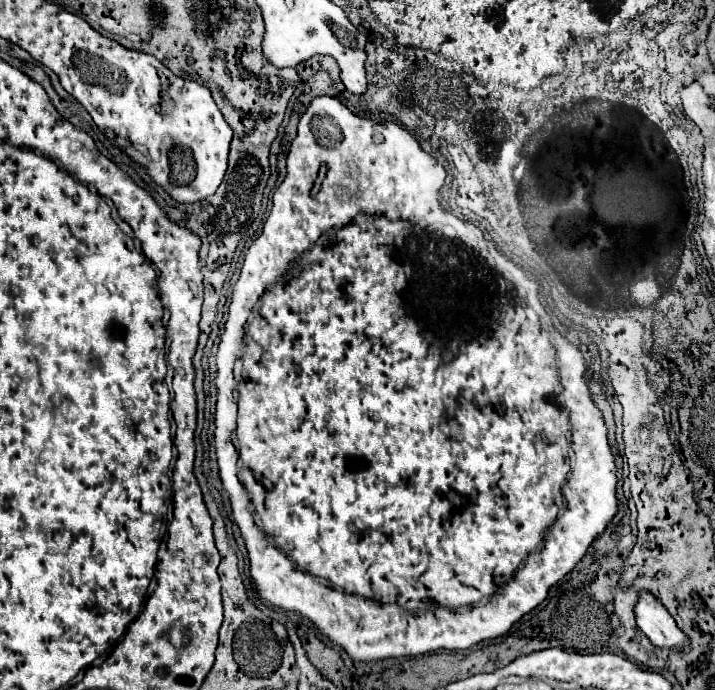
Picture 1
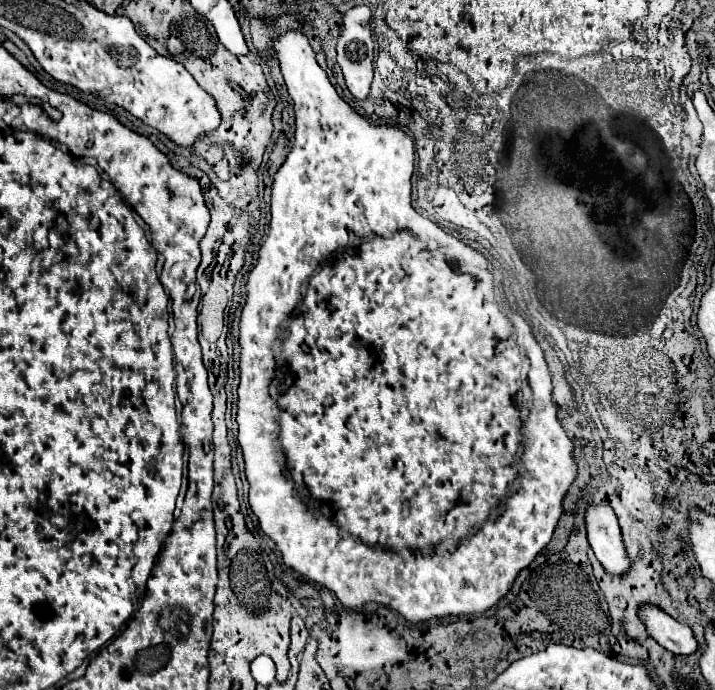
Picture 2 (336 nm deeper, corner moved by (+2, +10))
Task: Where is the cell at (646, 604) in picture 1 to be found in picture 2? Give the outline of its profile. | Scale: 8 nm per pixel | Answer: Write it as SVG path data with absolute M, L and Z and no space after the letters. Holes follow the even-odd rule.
M586 506L586 534L596 558L610 574L624 574L630 568L630 560L626 556L624 542L620 536L620 526L610 506Z

